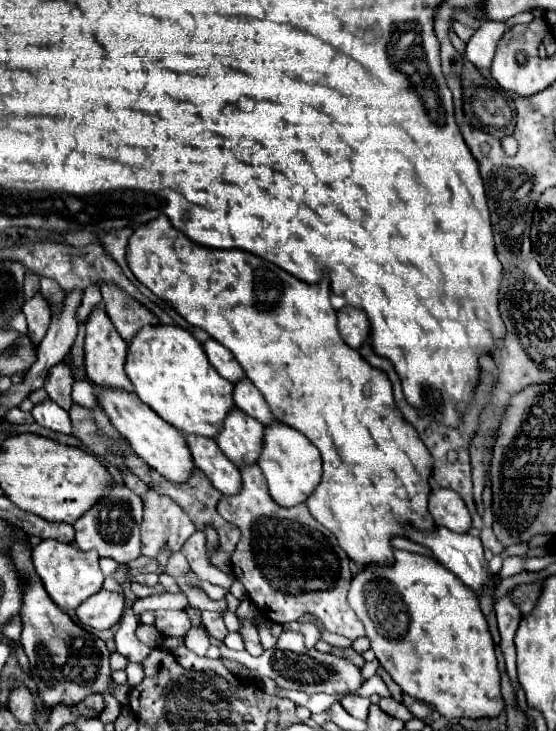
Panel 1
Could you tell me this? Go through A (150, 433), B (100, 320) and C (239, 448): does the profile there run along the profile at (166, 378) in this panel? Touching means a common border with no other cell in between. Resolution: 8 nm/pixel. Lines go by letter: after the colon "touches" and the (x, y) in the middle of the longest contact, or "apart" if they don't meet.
A: touches (159, 416)
B: touches (125, 370)
C: touches (223, 423)

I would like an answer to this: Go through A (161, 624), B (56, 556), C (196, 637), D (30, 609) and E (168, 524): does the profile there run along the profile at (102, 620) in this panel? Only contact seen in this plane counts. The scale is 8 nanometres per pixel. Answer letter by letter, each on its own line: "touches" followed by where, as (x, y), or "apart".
A: apart
B: touches (87, 598)
C: apart
D: touches (87, 628)
E: apart

